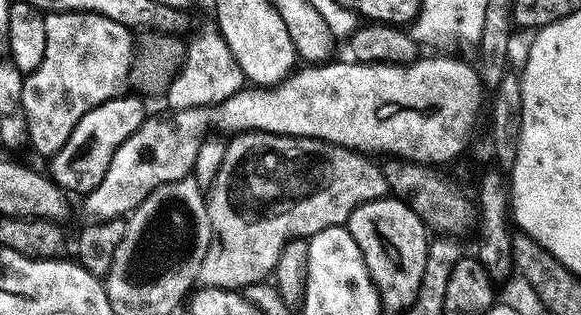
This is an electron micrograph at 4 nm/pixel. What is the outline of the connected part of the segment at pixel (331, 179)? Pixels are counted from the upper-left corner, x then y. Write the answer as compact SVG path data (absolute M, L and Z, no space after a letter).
M234 137L225 143L226 151L224 152L223 164L216 173L216 178L212 186L208 190L206 207L208 208L208 220L212 228L212 240L208 252L204 256L204 264L200 264L200 272L198 273L198 282L203 287L211 286L212 288L220 288L221 290L237 290L245 291L247 288L258 283L265 283L267 279L273 275L276 268L276 260L280 260L280 252L284 252L284 248L294 238L304 238L309 240L314 234L322 229L332 228L333 226L346 226L349 223L352 212L360 204L371 202L377 198L387 197L388 187L385 180L385 172L381 165L374 162L373 157L365 154L359 154L357 150L349 150L343 146L337 146L331 142L321 142L318 138L291 138L286 141L286 150L282 148L264 148L264 154L250 154L250 158L246 162L242 162L242 166L238 166L238 154L242 154L242 146L244 142L238 142Z

